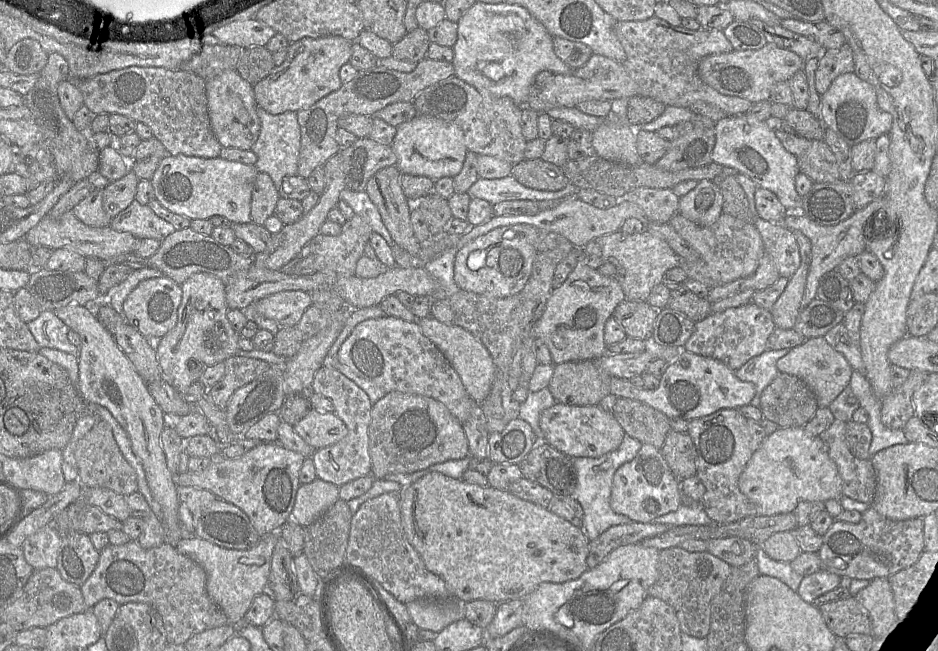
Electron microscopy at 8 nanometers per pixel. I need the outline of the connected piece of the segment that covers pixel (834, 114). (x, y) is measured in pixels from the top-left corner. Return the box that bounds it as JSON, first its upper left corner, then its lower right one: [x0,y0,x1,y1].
[818,72,893,147]

